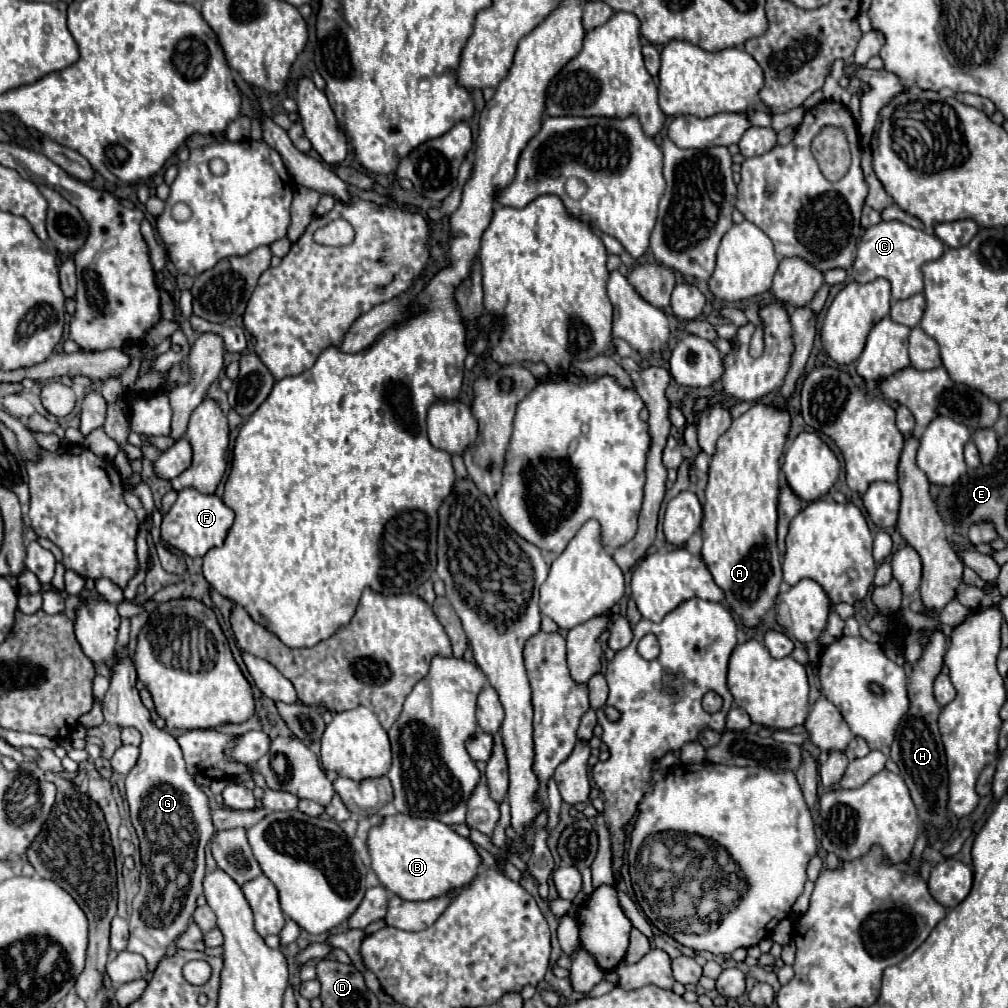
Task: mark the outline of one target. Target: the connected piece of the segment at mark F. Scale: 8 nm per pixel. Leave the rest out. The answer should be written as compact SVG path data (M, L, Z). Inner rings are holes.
M185 488L179 492L177 502L171 506L171 510L165 514L161 522L161 538L169 546L181 550L191 558L203 558L211 548L219 548L225 542L231 524L233 524L233 510L227 508L221 498L217 498L215 494L205 496L193 488ZM171 530L179 530L179 534Z

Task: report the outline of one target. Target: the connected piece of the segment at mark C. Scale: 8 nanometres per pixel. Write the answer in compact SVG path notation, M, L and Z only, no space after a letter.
M897 220L879 222L867 228L859 240L857 256L853 264L853 278L857 282L873 282L875 278L887 278L891 282L893 298L903 300L923 290L923 276L921 276L923 262L937 260L943 252L945 246L935 234L927 234L923 230L901 224Z

